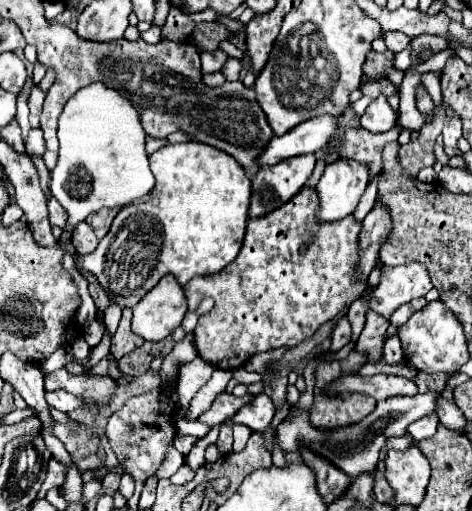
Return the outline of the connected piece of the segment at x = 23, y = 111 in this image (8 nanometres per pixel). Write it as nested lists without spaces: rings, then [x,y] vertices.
[[[27,78],[22,90],[17,96],[17,114],[16,118],[19,122],[19,125],[22,130],[22,138],[24,144],[26,144],[27,136],[29,133],[29,130],[31,129],[30,123],[29,123],[29,108],[27,105],[27,99],[30,95],[32,87],[35,86],[35,83],[33,82],[33,79]]]

